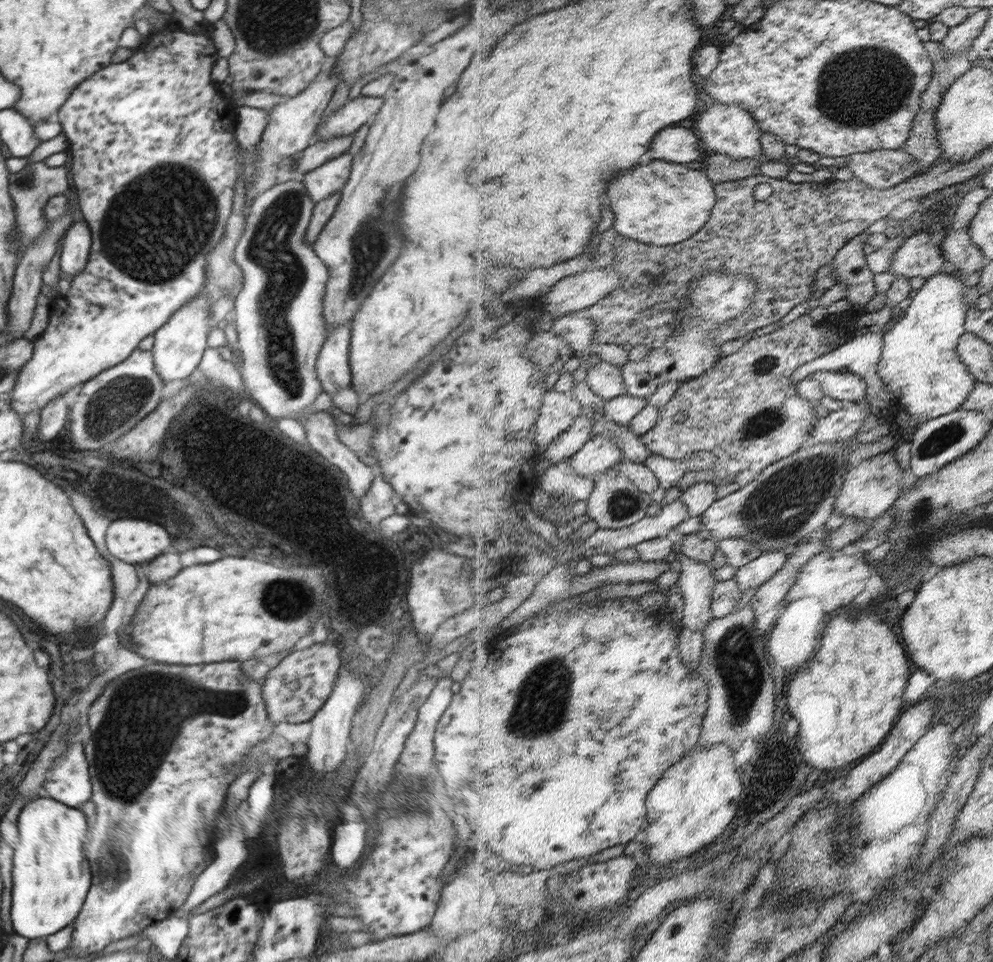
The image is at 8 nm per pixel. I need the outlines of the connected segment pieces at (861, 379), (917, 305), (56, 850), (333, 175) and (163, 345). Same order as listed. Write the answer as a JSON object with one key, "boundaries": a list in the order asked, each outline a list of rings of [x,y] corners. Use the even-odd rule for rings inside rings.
{"boundaries":[[[[850,370],[840,372],[818,371],[809,379],[816,379],[824,385],[826,395],[835,399],[846,401],[864,401],[867,399],[868,381],[864,375],[854,373]]],[[[945,265],[938,273],[925,280],[905,311],[906,316],[885,336],[885,352],[880,362],[880,375],[888,383],[888,388],[892,392],[893,406],[906,407],[910,413],[918,415],[920,424],[961,408],[977,381],[957,350],[958,341],[966,332],[965,318],[968,303],[966,283],[960,279],[960,275],[954,275],[954,271],[950,269],[955,268]]],[[[48,796],[38,797],[21,809],[19,836],[13,844],[13,930],[29,939],[45,938],[72,924],[91,887],[91,867],[85,856],[90,822],[76,808]]],[[[346,151],[301,177],[314,204],[332,195],[334,191],[342,190],[349,179],[352,163],[353,156]]],[[[198,294],[191,301],[180,307],[168,318],[168,321],[153,334],[154,343],[151,349],[156,373],[165,382],[186,380],[197,371],[204,352],[209,348],[207,338],[212,329],[209,311],[205,310],[205,302],[209,297]]]]}

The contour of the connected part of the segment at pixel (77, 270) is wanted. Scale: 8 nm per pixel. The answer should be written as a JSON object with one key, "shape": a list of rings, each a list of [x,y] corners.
{"shape":[[[83,219],[73,223],[64,237],[64,245],[62,245],[62,253],[60,254],[62,274],[68,279],[80,275],[88,263],[91,246],[91,230],[86,221]]]}

